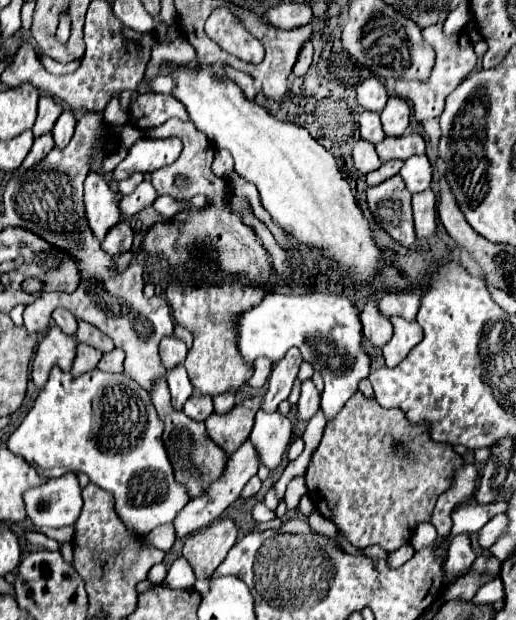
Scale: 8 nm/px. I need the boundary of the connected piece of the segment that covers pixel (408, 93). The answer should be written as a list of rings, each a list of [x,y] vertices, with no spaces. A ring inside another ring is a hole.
[[[437,24],[437,26],[427,26],[421,30],[423,32],[423,38],[435,46],[435,52],[437,52],[437,64],[433,68],[433,76],[427,80],[427,82],[413,82],[413,80],[399,80],[395,82],[395,92],[409,100],[413,104],[413,116],[417,122],[425,122],[429,118],[439,118],[441,112],[443,112],[443,104],[445,104],[445,98],[469,76],[469,72],[475,68],[477,64],[477,56],[473,52],[473,46],[471,46],[471,40],[469,40],[469,34],[467,32],[457,32],[457,34],[451,34],[447,36],[443,32],[443,26]]]

